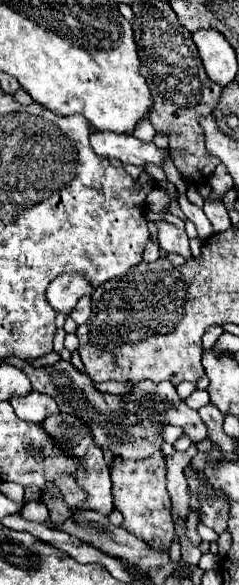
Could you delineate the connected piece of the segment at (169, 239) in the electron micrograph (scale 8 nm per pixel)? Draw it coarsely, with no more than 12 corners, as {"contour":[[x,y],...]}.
{"contour":[[157,222],[159,246],[191,260],[185,230]]}

